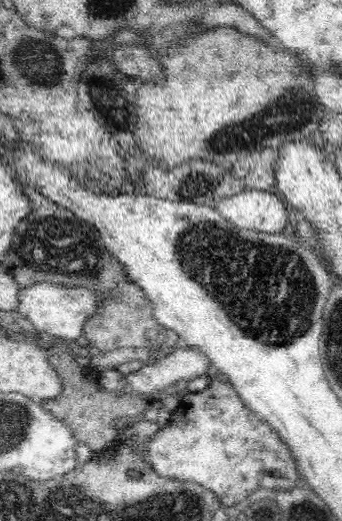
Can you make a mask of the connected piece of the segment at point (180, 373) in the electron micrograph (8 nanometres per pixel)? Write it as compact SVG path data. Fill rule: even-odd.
M176 347L172 354L157 359L152 365L144 365L136 372L126 374L124 393L147 394L155 402L163 388L179 382L190 381L209 372L210 360L198 347Z

